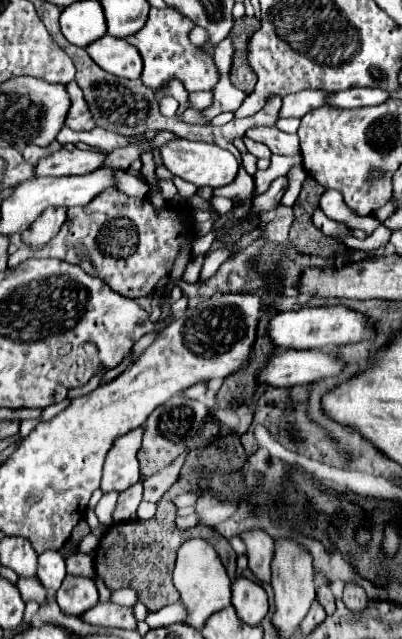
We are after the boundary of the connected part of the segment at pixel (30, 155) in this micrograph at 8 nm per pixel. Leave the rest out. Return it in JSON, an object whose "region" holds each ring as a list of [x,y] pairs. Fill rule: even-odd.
{"region":[[[52,142],[52,144],[50,144],[50,146],[46,146],[46,148],[26,146],[26,148],[22,150],[22,156],[24,156],[24,160],[26,160],[26,162],[36,164],[40,158],[44,158],[44,156],[48,156],[48,154],[52,154],[52,152],[56,152],[56,150],[60,150],[60,144],[58,144],[58,142]]]}

